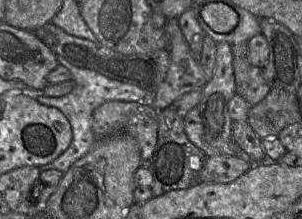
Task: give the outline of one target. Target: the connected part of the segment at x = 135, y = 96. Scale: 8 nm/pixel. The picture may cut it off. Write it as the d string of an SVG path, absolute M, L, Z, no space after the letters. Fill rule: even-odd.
M57 56L56 58L59 65L66 67L70 71L72 76L71 80L74 82L73 90L61 97L49 97L43 95L42 90L26 87L26 95L38 101L39 104L58 109L70 122L73 136L69 147L55 160L39 167L40 172L48 169L56 169L64 174L78 159L88 153L89 150L98 142L92 131L91 125L92 114L97 107L107 101L114 100L124 102L139 102L153 106L155 94L149 93L135 85L111 79L96 71L78 68L72 65L62 56Z

